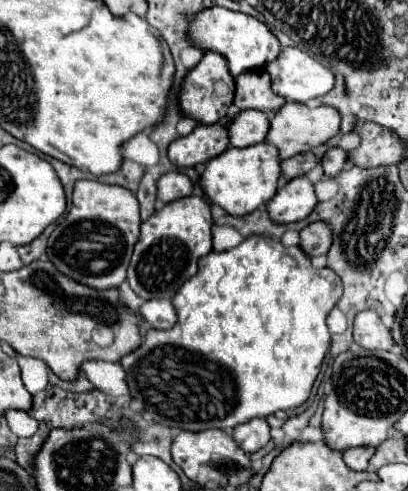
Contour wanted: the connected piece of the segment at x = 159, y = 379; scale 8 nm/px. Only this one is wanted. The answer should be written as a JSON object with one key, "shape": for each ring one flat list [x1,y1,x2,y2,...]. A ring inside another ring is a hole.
{"shape":[[252,235,230,251,222,251,222,253,212,251,200,259,200,269,198,269,196,277,192,277,192,281,186,281,172,301,176,311,178,311,178,323,168,331,150,329,146,333,140,349,126,355,120,361,128,373,130,391,134,395,134,399,144,403,144,411,148,415,154,415,154,421,160,421,168,427,188,429,188,431,204,431,204,429,212,429,212,427,228,431,228,429,234,429,236,425,248,423,254,417,268,417,268,415,276,413,278,409,284,409,284,411,294,409,310,397,312,383,314,383,314,379,320,371,320,365,322,365,322,361,328,353,328,347,330,347,330,331,326,327,326,317,332,311,332,307,340,301,340,297,342,297,340,277,336,277,336,273,328,267,316,269,310,263,310,257,298,245,296,247,284,247,278,239,264,237,264,235]]}

